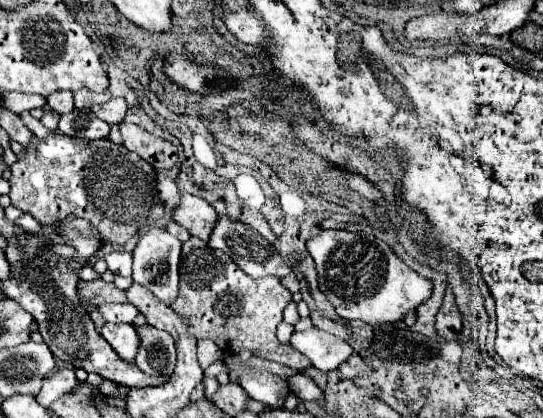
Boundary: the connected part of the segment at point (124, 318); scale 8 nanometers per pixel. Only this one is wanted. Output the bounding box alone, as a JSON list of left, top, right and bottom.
[99,304,139,324]

